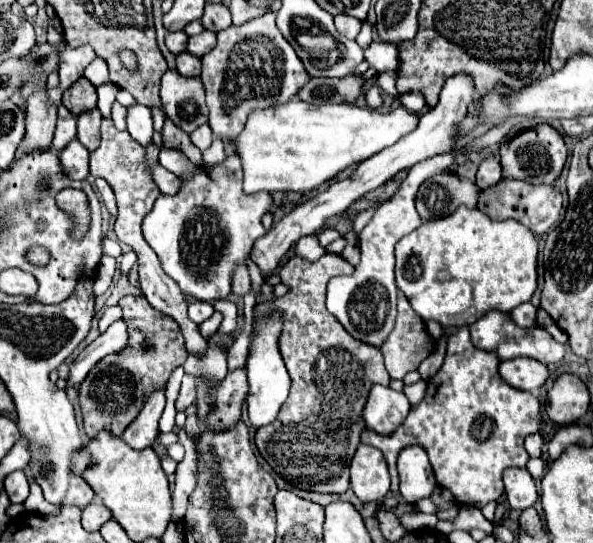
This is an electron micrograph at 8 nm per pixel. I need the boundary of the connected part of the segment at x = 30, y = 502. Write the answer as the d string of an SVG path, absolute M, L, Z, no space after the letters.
M28 476L28 478L30 478L30 496L28 496L26 502L24 502L26 510L28 510L28 512L36 512L36 514L56 514L58 508L52 506L50 502L46 502L44 496L42 496L40 486L32 480L32 476Z

